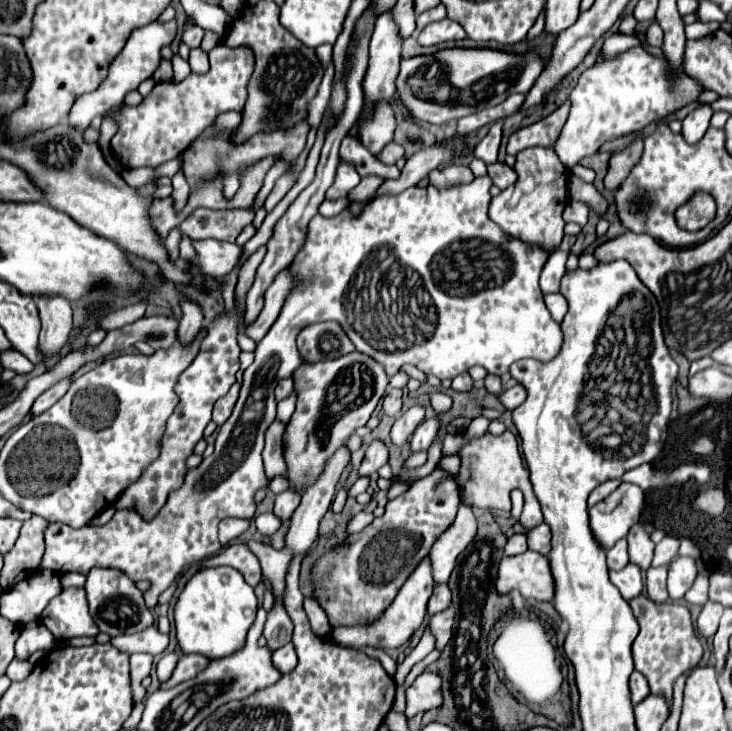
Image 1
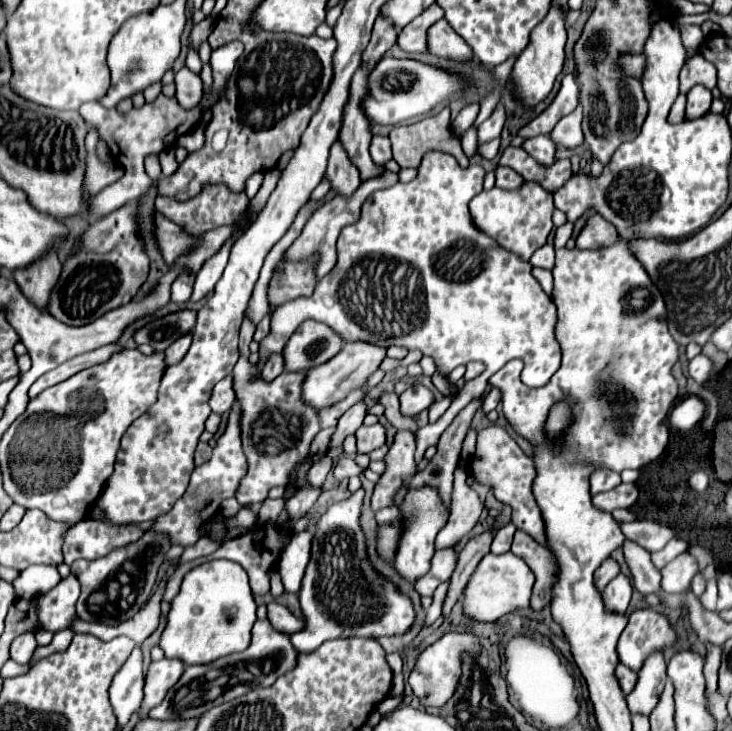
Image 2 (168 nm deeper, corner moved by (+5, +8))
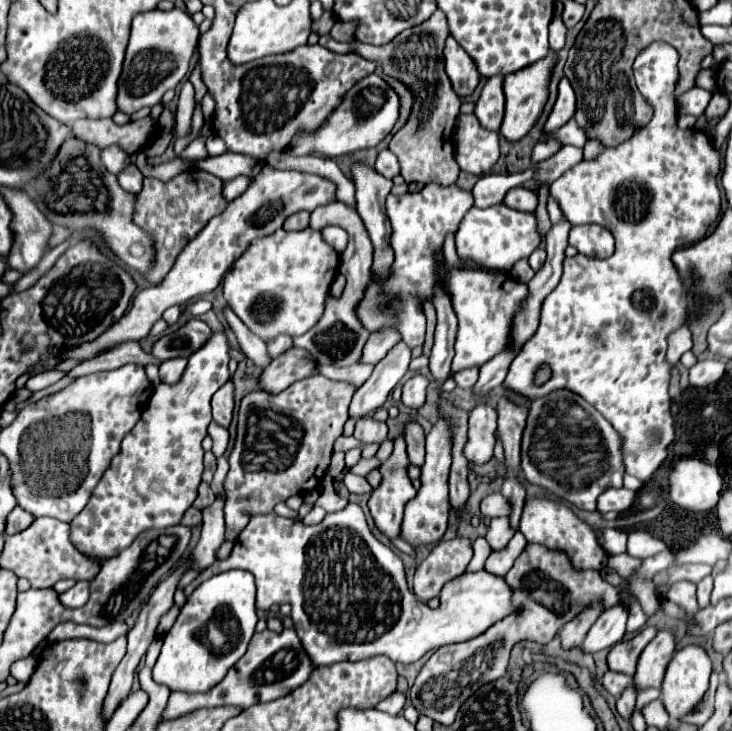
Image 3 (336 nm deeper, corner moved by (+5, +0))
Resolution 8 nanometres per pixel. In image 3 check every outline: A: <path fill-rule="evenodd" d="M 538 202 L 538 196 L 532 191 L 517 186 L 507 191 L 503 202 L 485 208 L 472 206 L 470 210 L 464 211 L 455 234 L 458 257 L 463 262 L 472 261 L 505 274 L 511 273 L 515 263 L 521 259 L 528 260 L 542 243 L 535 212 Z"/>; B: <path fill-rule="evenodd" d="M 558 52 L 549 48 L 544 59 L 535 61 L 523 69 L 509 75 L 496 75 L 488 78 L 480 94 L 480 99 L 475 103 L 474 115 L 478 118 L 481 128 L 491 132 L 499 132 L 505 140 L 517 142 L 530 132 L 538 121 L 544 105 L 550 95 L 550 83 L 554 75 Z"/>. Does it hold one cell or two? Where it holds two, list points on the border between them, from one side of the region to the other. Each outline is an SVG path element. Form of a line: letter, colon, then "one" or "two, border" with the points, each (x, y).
A: two, border (503, 202), (518, 210), (534, 212)
B: two, border (503, 76), (504, 114), (499, 131)

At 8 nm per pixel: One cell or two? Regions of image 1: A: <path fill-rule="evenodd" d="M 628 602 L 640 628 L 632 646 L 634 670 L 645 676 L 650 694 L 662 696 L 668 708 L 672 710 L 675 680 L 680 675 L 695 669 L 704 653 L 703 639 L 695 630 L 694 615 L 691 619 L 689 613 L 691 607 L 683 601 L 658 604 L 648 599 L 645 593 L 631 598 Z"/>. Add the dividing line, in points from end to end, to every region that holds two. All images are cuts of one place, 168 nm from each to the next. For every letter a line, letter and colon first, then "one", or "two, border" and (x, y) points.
A: one

